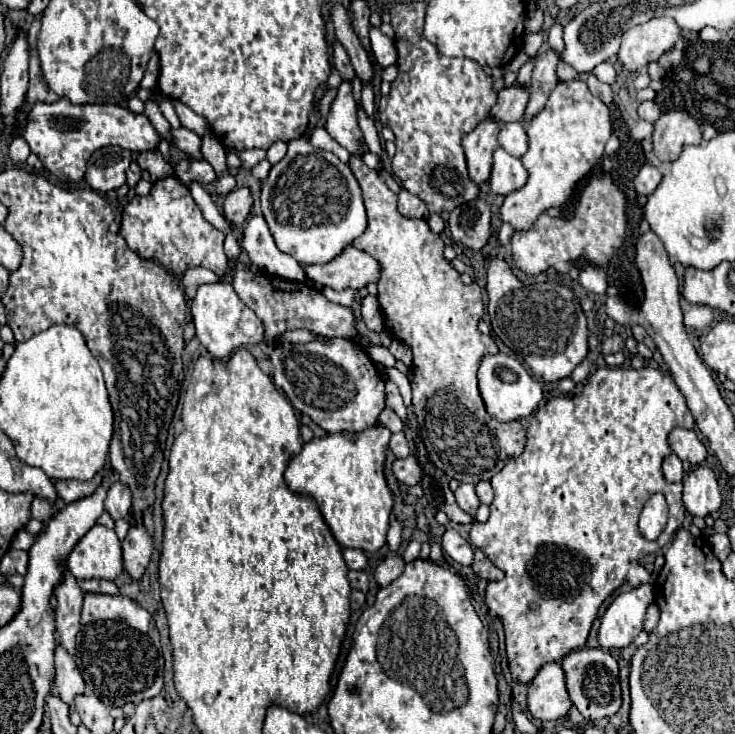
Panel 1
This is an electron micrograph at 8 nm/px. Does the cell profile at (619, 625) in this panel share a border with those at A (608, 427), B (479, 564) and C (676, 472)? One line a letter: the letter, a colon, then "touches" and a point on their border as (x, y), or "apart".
A: touches (642, 583)
B: apart
C: apart

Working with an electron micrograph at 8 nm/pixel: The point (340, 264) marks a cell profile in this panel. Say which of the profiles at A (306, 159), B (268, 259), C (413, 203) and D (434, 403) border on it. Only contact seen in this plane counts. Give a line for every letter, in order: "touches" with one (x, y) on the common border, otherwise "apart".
A: touches (330, 260)
B: touches (305, 273)
C: apart
D: touches (371, 256)

